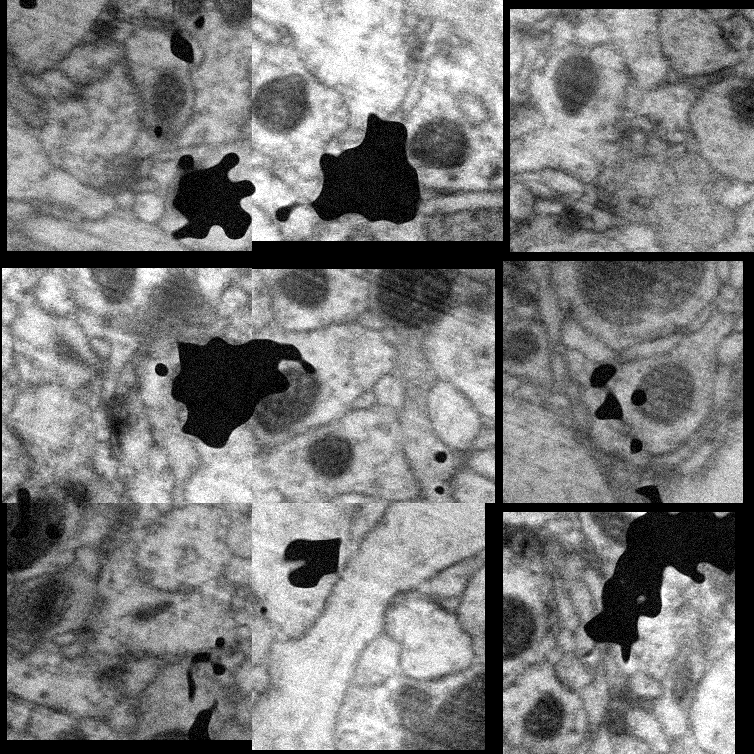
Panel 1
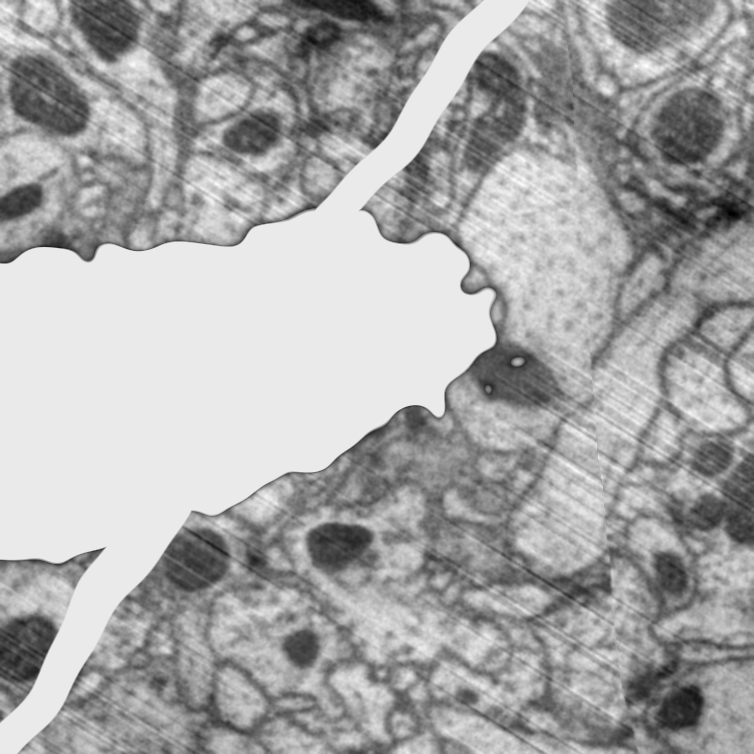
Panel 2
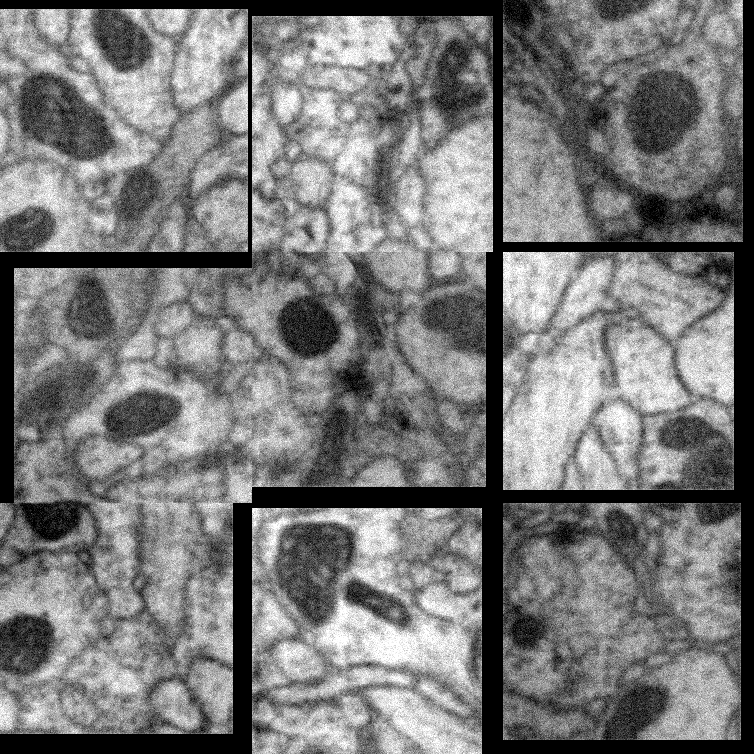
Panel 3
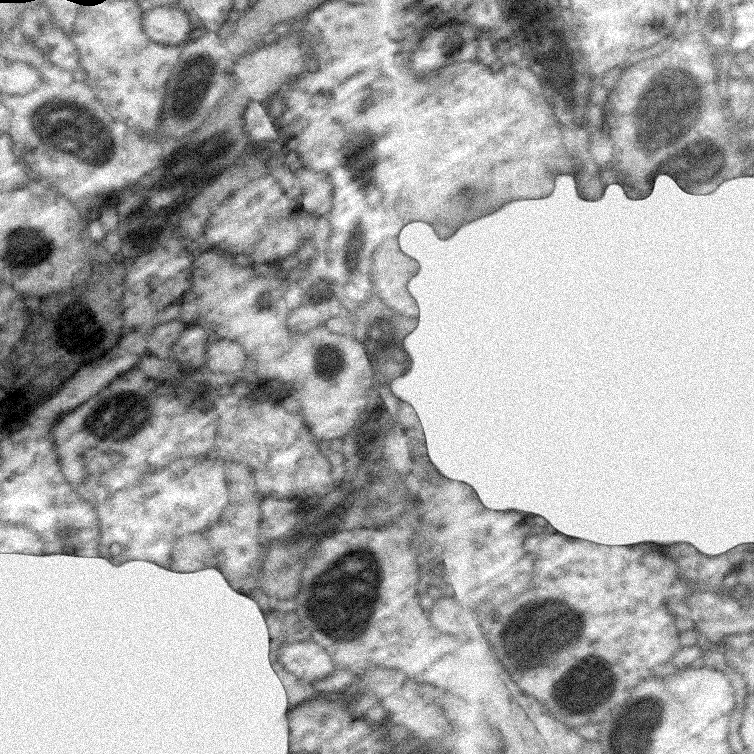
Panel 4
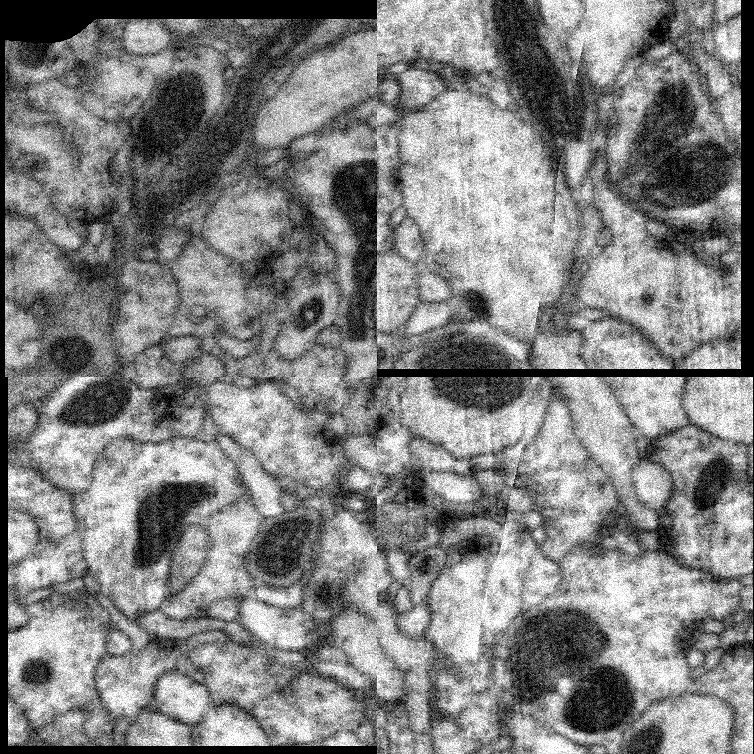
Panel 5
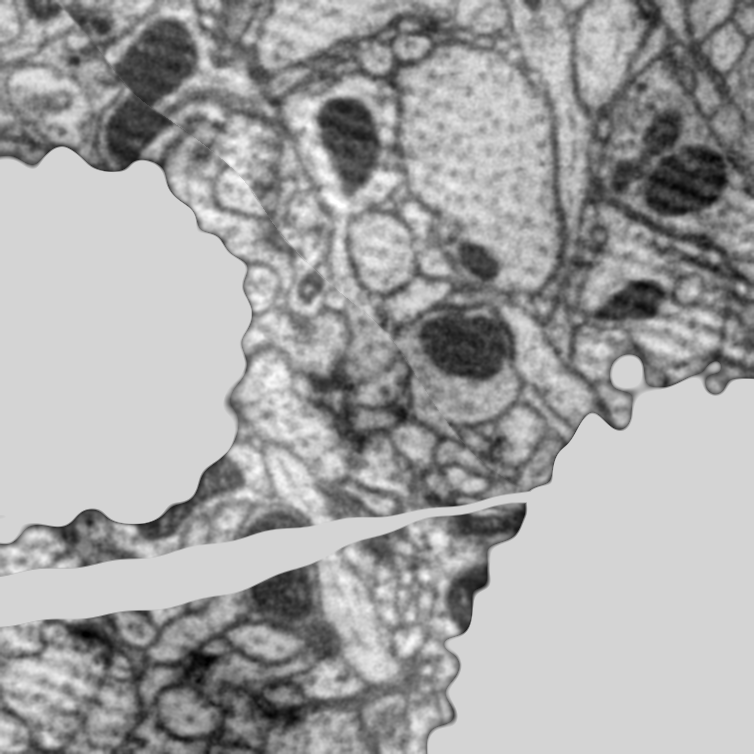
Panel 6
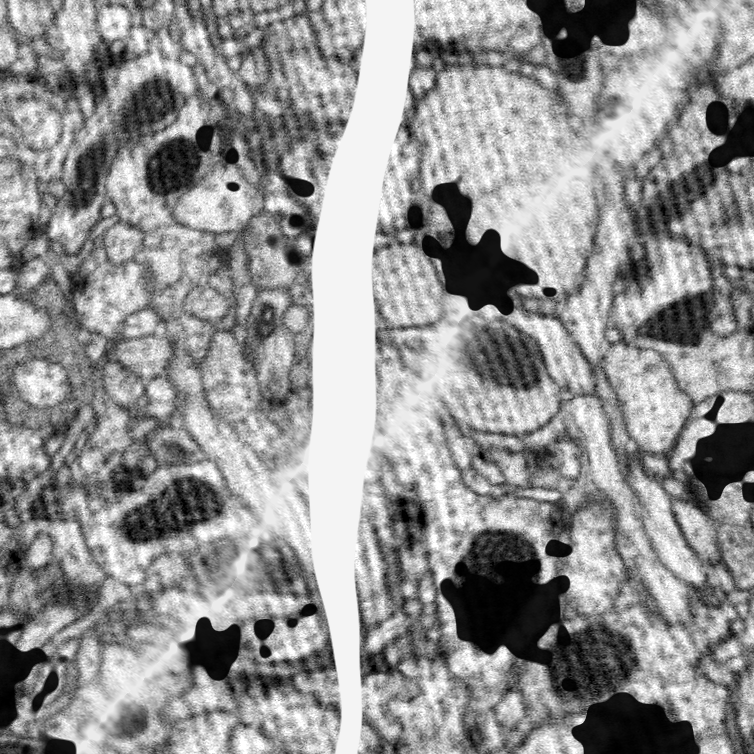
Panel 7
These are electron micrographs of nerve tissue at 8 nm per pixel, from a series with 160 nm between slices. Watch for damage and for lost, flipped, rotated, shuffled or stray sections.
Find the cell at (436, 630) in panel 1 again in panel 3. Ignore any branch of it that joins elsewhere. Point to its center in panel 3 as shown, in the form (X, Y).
(645, 365)

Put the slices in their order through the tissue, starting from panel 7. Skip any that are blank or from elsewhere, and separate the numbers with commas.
7, 6, 5, 4, 3, 2, 1

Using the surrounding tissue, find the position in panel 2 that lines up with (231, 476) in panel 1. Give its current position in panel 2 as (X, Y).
(217, 214)

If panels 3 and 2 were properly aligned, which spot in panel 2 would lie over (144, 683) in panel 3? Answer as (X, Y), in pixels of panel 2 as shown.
(176, 715)

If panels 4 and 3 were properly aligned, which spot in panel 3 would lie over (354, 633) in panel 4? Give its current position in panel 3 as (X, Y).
(329, 622)

